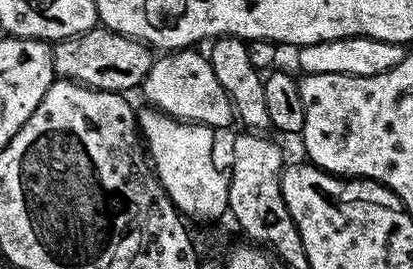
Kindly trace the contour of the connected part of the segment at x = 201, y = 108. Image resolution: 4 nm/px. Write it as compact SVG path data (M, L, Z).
M194 48L162 52L154 59L151 70L140 85L140 93L147 98L153 109L162 111L170 118L181 118L184 122L199 122L214 130L229 127L235 121L234 106L228 92L216 80L212 64L205 53L197 54Z

